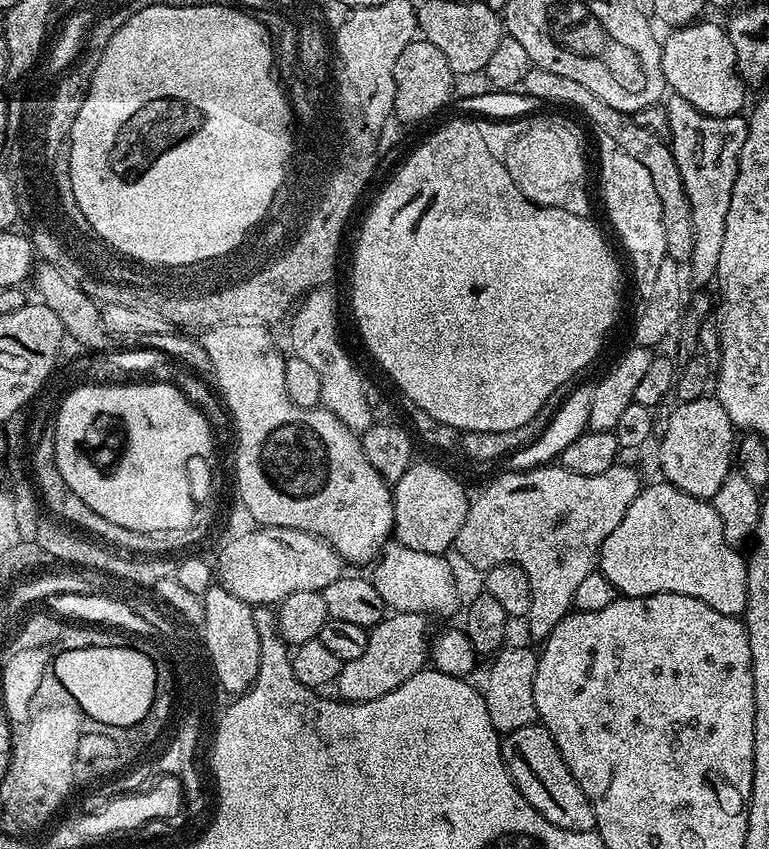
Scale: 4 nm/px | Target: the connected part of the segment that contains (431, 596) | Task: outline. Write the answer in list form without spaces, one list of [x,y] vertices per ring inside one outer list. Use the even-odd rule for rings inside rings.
[[[390,540],[381,549],[375,563],[372,581],[381,594],[385,607],[397,612],[450,615],[460,606],[455,578],[447,559],[443,555],[426,554],[425,551],[411,550],[404,543]]]

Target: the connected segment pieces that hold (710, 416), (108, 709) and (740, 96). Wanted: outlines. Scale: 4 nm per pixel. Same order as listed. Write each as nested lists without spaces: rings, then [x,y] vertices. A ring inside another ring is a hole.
[[[711,395],[685,400],[668,416],[664,437],[660,440],[660,472],[667,483],[699,500],[711,501],[718,486],[734,468],[734,445],[738,439],[734,426]]]
[[[99,646],[80,647],[57,651],[52,665],[58,682],[70,690],[70,698],[98,722],[127,726],[152,700],[152,664],[147,664],[144,656],[106,651]]]
[[[693,22],[680,27],[668,37],[663,37],[660,57],[664,83],[675,95],[686,98],[707,116],[734,116],[744,104],[745,81],[736,70],[736,55],[727,31],[716,24]]]

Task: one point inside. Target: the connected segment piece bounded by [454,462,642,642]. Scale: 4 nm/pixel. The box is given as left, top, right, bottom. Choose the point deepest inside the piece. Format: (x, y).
(552, 522)

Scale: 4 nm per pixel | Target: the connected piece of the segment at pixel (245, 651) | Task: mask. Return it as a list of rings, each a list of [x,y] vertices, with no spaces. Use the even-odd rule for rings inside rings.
[[[213,586],[204,591],[204,621],[202,636],[208,641],[216,668],[219,668],[220,679],[230,689],[241,689],[246,692],[256,681],[258,662],[260,661],[260,639],[258,638],[257,617],[252,617],[253,605],[242,598],[230,594],[230,590]]]

